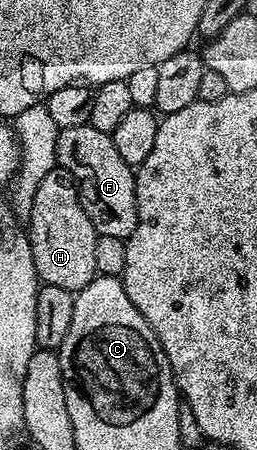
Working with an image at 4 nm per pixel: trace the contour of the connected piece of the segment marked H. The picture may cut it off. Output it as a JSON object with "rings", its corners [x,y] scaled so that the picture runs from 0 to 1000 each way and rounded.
{"rings":[[[218,373],[156,400],[156,418],[140,418],[140,436],[125,453],[125,471],[109,487],[117,500],[117,529],[109,542],[125,551],[132,600],[148,607],[152,629],[218,640],[249,640],[276,649],[323,644],[374,613],[374,542],[385,522],[366,516],[366,500],[319,460],[304,440],[304,418],[288,393],[261,378]]]}

